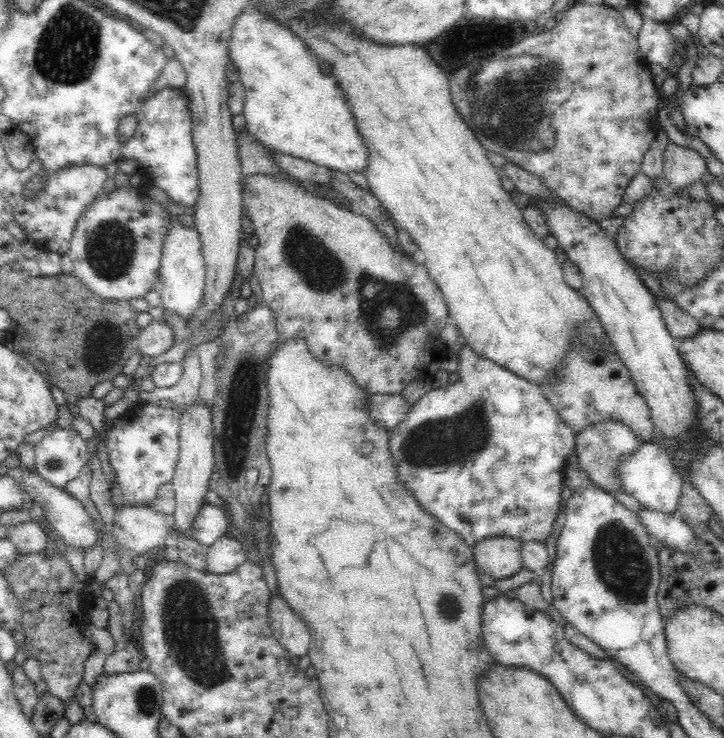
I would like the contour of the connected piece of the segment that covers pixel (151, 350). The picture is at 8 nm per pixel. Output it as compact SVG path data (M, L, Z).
M153 320L150 325L140 331L138 338L138 351L143 357L154 357L174 344L174 331L165 321Z

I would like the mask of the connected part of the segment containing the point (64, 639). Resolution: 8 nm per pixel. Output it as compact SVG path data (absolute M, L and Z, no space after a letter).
M45 551L19 553L17 559L5 568L3 577L22 613L25 653L40 661L41 680L48 685L50 695L60 699L66 707L83 682L86 660L97 650L96 642L82 635L86 622L91 622L89 612L97 597L86 591L86 586L94 580L86 576L86 581L76 581L74 569L60 551L51 557Z

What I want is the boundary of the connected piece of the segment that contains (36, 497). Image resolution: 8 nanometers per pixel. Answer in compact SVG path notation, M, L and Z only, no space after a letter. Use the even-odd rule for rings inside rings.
M16 466L8 469L10 475L25 492L26 496L41 506L47 520L50 522L55 532L62 538L66 546L82 547L84 551L99 542L99 531L97 530L86 509L74 496L44 480L35 470L23 466Z

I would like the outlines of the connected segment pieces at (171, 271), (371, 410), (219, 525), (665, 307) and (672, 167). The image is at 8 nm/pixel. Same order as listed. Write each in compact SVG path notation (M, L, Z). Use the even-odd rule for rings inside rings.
M173 223L168 227L159 266L159 275L153 284L158 291L163 308L182 317L186 322L200 308L205 281L205 262L201 250L201 239L196 227L184 227Z
M368 394L365 402L370 418L385 429L393 429L401 420L404 420L410 405L404 397L398 394Z
M204 503L191 524L191 536L205 548L228 532L227 512L211 503Z
M656 297L656 300L666 328L677 342L684 338L694 338L696 332L704 330L704 327L697 323L696 318L679 308L674 300L664 300L660 297Z
M672 141L663 154L663 173L676 188L689 188L707 171L706 161L696 150Z

